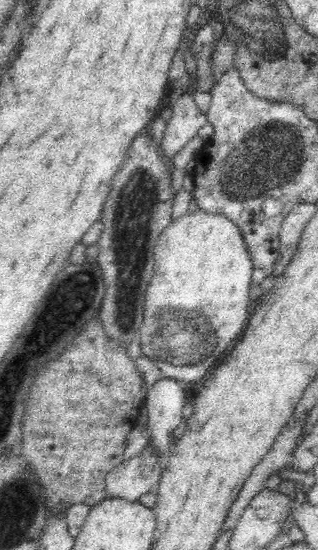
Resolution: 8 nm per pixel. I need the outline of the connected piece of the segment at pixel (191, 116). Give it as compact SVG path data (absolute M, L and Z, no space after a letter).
M191 89L176 92L169 102L172 116L166 122L162 143L158 146L168 161L207 124L207 115L197 108Z

